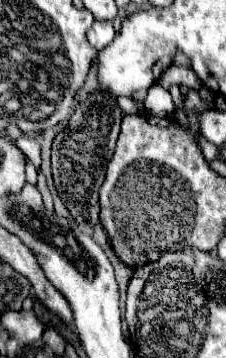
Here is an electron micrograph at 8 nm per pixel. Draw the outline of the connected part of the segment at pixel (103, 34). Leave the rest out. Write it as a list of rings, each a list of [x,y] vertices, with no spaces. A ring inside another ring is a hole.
[[[95,22],[91,26],[91,30],[87,32],[87,40],[91,42],[91,46],[95,50],[103,50],[111,44],[111,40],[115,38],[115,30],[113,30],[113,24],[111,22]]]

